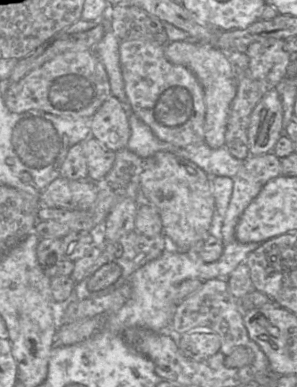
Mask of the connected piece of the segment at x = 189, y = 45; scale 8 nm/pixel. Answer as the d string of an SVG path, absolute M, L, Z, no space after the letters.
M190 38L181 41L168 41L164 45L164 54L168 61L185 66L199 81L204 91L205 101L205 142L212 149L225 145L225 133L230 104L237 90L237 78L233 73L227 52L215 46L203 44Z

